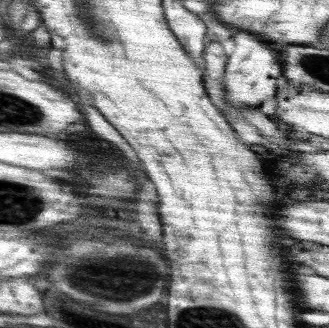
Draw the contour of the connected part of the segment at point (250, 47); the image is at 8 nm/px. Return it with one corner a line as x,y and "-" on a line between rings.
238,32
234,34
236,48
227,58
224,72
224,89
226,89
226,101
234,107
258,107
267,99
275,96
276,79
282,76
282,60
280,54
266,42
262,42
256,34
250,32

